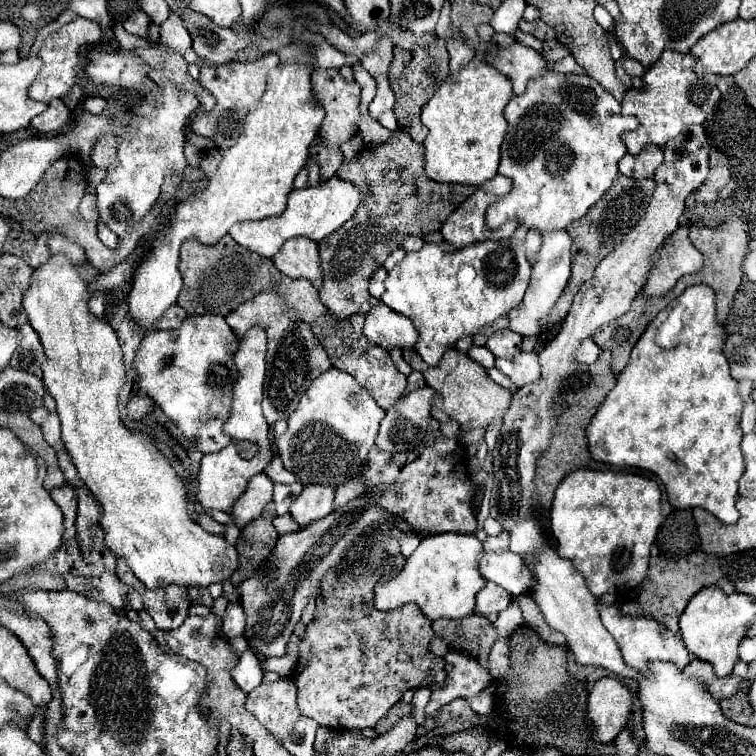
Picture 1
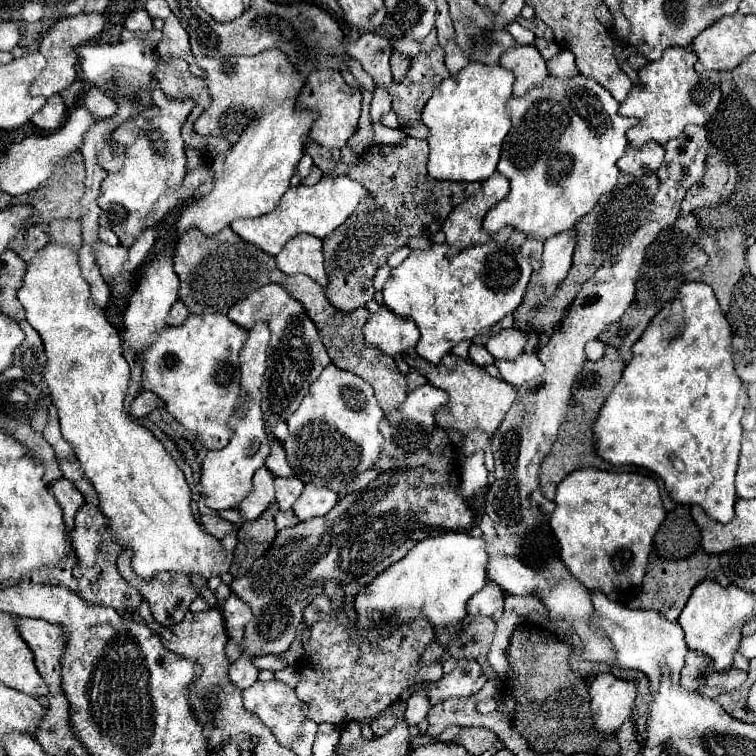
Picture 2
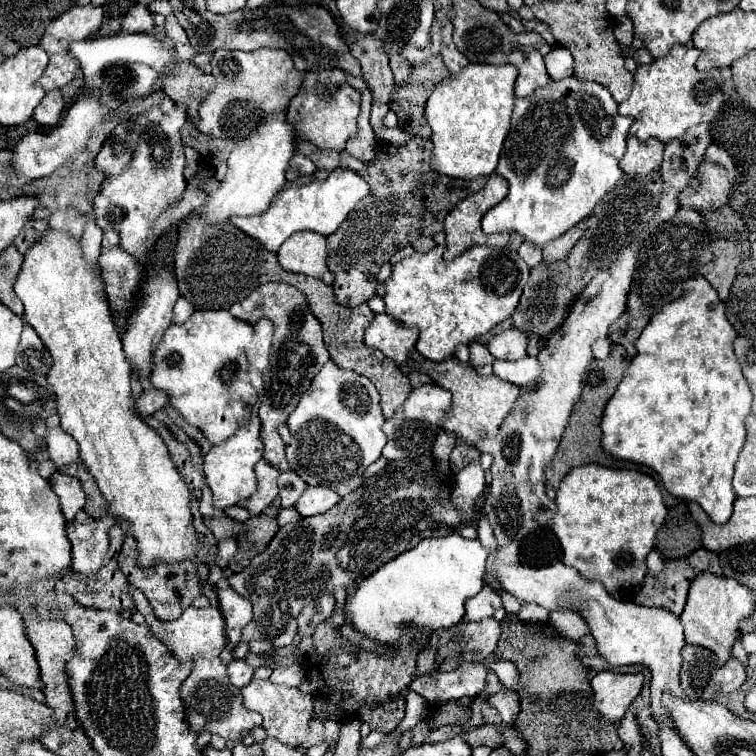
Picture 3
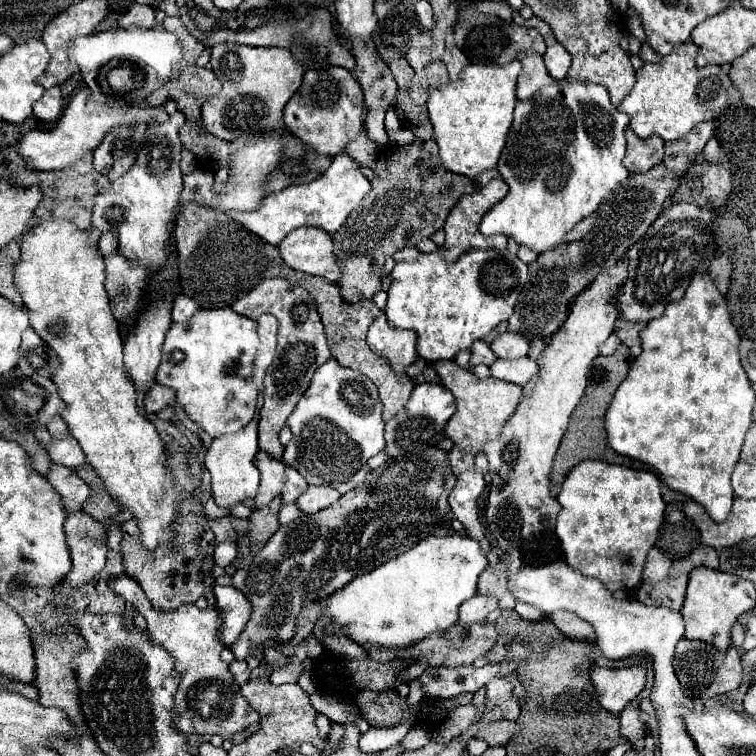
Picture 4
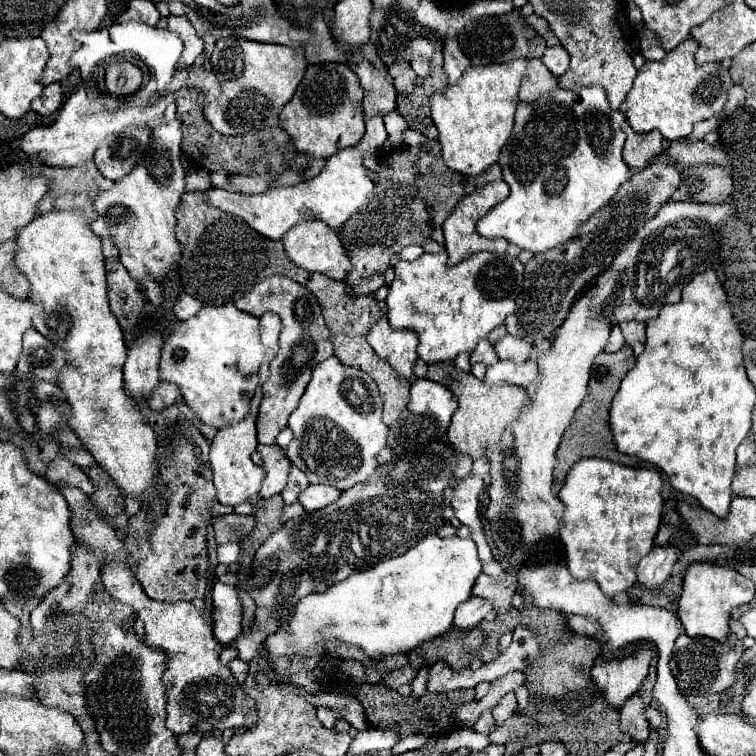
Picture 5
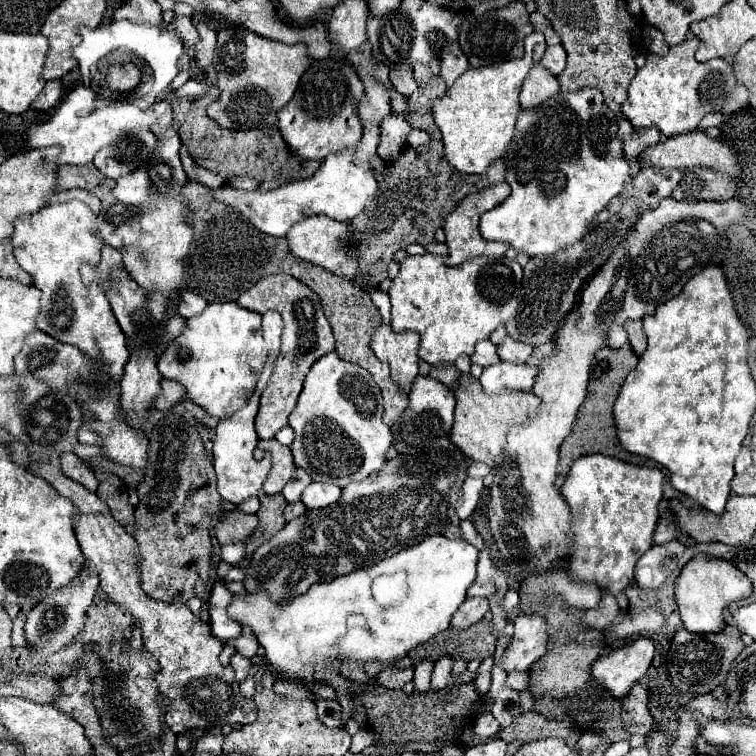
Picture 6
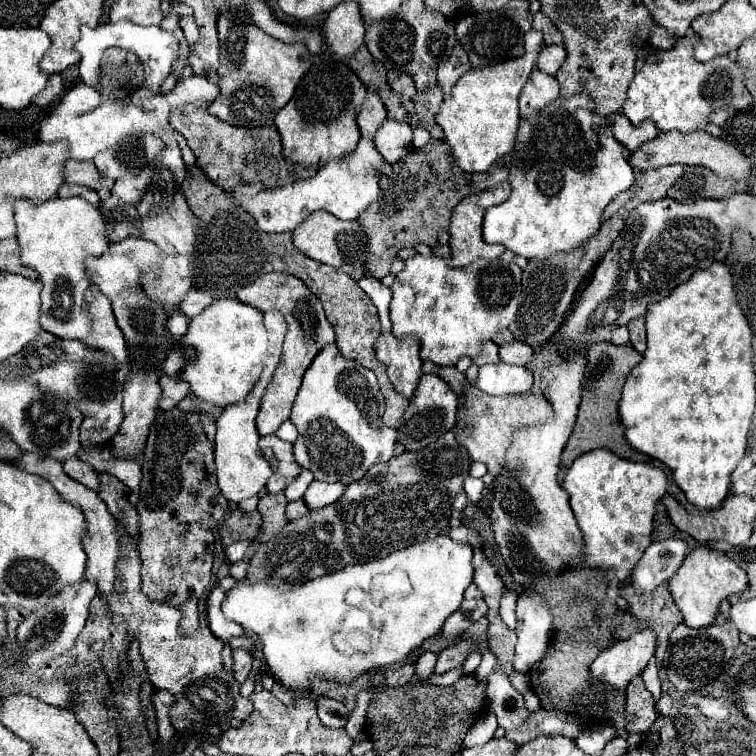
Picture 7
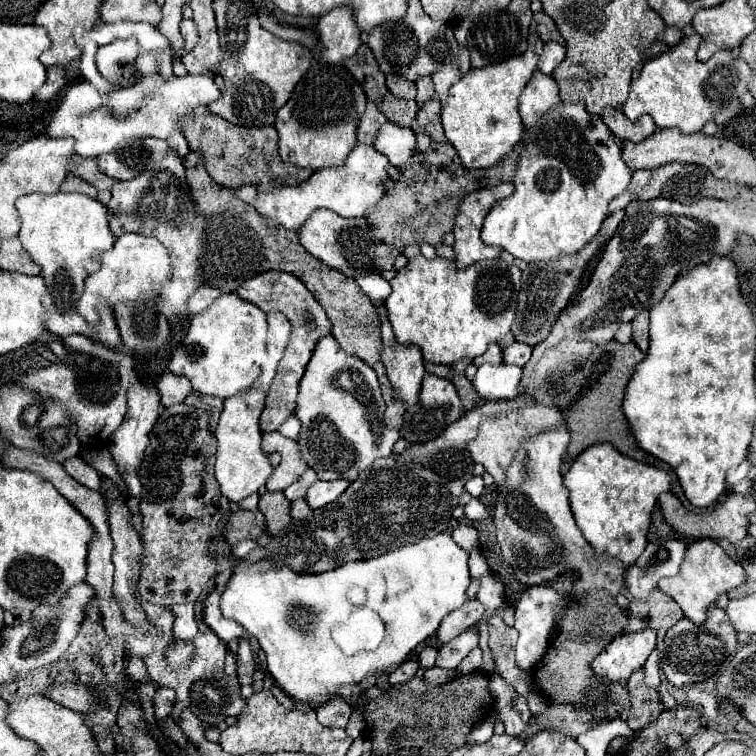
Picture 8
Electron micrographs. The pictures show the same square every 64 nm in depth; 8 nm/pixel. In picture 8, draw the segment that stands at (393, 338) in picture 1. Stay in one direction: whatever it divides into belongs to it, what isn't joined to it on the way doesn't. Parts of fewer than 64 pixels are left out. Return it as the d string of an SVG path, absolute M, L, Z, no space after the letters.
M394 340L384 344L382 362L394 388L394 396L408 406L414 406L424 376L424 360L420 350L408 344L398 344Z

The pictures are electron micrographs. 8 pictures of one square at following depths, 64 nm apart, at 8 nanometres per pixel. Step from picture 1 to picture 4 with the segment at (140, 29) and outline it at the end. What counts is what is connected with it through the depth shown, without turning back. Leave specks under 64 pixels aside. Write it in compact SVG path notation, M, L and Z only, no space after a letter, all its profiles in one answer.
M134 4L120 20L120 28L130 28L130 26L142 26L142 28L156 28L154 20L154 10L144 4Z

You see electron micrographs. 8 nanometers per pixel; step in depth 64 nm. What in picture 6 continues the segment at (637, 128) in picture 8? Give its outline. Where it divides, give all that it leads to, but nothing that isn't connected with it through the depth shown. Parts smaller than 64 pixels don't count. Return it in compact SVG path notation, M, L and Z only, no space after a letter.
M626 118L618 120L618 132L622 138L622 148L624 148L624 156L632 162L640 160L640 154L652 146L656 146L660 142L660 130L658 128L646 128L646 130L634 130L634 126L630 126L630 122L626 122Z

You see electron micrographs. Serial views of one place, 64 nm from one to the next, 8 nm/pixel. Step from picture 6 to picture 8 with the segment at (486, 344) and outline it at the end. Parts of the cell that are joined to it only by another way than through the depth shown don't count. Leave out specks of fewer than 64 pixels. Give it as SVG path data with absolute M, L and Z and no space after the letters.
M490 344L490 346L488 346L488 350L486 350L482 356L474 358L472 362L474 362L476 366L480 366L480 364L484 364L484 362L500 364L500 362L502 362L502 350L500 350L500 346L498 346L498 344Z

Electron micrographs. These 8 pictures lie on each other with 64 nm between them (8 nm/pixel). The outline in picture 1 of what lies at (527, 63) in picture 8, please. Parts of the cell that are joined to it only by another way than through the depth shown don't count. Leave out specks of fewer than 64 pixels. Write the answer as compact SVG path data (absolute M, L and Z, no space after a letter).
M476 54L458 74L452 74L430 102L420 120L428 128L424 140L424 172L434 182L482 186L498 174L500 144L508 130L502 112L512 98L510 80Z

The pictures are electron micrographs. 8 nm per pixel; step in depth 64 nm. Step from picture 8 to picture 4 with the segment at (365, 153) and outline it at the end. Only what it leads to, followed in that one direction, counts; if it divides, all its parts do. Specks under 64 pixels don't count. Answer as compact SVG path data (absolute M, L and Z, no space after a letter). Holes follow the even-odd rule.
M376 108L376 110L368 112L368 116L366 116L368 136L370 136L376 144L386 144L386 142L388 142L388 136L386 136L386 130L384 130L384 112L386 112L386 110ZM338 154L334 156L332 166L316 180L300 186L288 186L280 192L272 192L266 196L266 202L256 212L228 212L234 222L242 224L246 230L252 234L260 236L264 242L270 246L278 246L292 230L302 228L302 226L318 226L326 230L328 234L334 234L348 214L360 204L360 200L368 194L370 182L366 176L362 176L360 166L348 156L348 154Z

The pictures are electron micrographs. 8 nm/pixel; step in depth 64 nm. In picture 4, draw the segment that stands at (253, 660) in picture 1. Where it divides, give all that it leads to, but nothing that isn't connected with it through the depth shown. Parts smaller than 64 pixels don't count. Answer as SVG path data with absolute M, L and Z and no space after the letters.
M234 660L234 662L230 664L230 672L232 672L234 680L236 680L240 686L244 686L244 684L248 682L248 678L250 678L250 668L248 668L248 664L246 664L246 662L240 662L240 660Z

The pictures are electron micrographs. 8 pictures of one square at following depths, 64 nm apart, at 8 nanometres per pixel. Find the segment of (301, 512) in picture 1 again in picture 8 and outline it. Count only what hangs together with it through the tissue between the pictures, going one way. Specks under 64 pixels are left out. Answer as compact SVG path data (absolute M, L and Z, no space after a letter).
M316 480L306 492L306 502L310 508L324 508L326 504L334 502L348 488L348 484L350 482L346 480L334 480L334 482Z

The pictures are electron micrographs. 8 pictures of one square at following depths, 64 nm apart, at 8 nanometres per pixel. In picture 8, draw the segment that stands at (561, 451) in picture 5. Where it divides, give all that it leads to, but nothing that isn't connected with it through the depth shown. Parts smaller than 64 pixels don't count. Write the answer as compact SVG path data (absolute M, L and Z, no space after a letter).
M608 342L606 346L596 346L590 360L586 362L586 366L582 370L602 370L598 382L584 392L584 396L574 404L574 408L570 410L568 416L568 426L570 426L570 444L568 444L568 462L572 462L582 450L586 450L588 446L600 444L600 442L608 442L612 444L620 454L630 456L638 462L652 462L654 458L650 458L642 448L638 448L638 444L634 442L634 438L628 434L628 422L626 416L622 412L622 398L624 398L624 388L634 372L634 366L644 360L644 352L638 350L638 346L634 346L632 342L628 344L620 344L620 342Z

